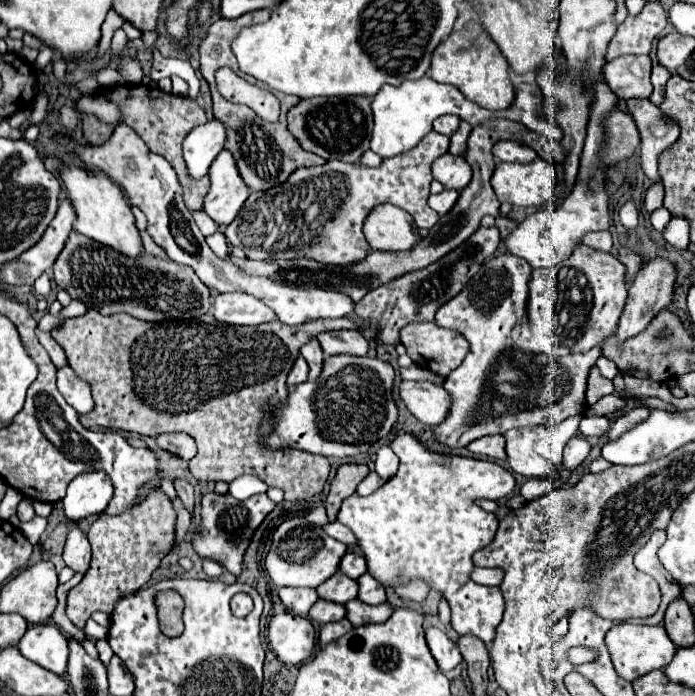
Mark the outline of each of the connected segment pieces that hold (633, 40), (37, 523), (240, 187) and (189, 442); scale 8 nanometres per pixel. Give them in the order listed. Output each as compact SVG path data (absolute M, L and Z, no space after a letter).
M661 2L645 4L637 16L627 16L619 24L617 34L607 46L605 60L611 62L613 58L623 54L649 54L653 40L663 32L665 26L667 14Z
M35 516L35 520L29 520L29 522L21 524L19 528L21 528L23 536L25 536L31 544L37 544L37 542L39 542L39 538L41 538L41 534L43 534L43 532L45 532L45 528L47 528L47 518Z
M223 150L217 160L213 160L207 176L211 186L205 194L203 210L211 220L217 222L217 226L225 228L237 216L251 190L241 180L235 160L227 150Z
M159 434L155 442L161 450L167 450L183 460L191 460L197 452L195 440L189 434Z

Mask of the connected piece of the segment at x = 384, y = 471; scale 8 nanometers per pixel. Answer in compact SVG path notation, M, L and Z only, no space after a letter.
M389 446L379 448L377 460L375 460L375 472L377 472L383 480L389 480L391 476L395 476L397 468L399 468L399 458L395 456L395 452L393 452Z

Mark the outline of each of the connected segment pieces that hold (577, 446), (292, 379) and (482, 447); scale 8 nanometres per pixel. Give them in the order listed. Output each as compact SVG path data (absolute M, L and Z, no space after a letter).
M583 436L571 438L565 446L565 452L563 452L563 468L567 472L573 472L589 456L589 452L591 452L591 446Z
M299 356L299 358L295 360L293 370L289 372L289 378L287 378L287 388L289 388L289 390L293 390L297 384L305 382L305 380L307 380L307 374L309 374L307 362L305 362L305 358L303 358L303 356Z
M485 436L467 446L469 452L473 454L483 454L491 456L497 460L505 460L505 438L503 436Z

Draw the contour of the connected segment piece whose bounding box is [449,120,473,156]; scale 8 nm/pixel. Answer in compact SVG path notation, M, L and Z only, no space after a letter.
M461 122L459 124L459 128L457 128L457 132L451 136L451 148L449 148L449 152L453 154L453 156L463 156L465 152L467 152L467 138L469 138L469 134L471 134L471 124L469 122Z

